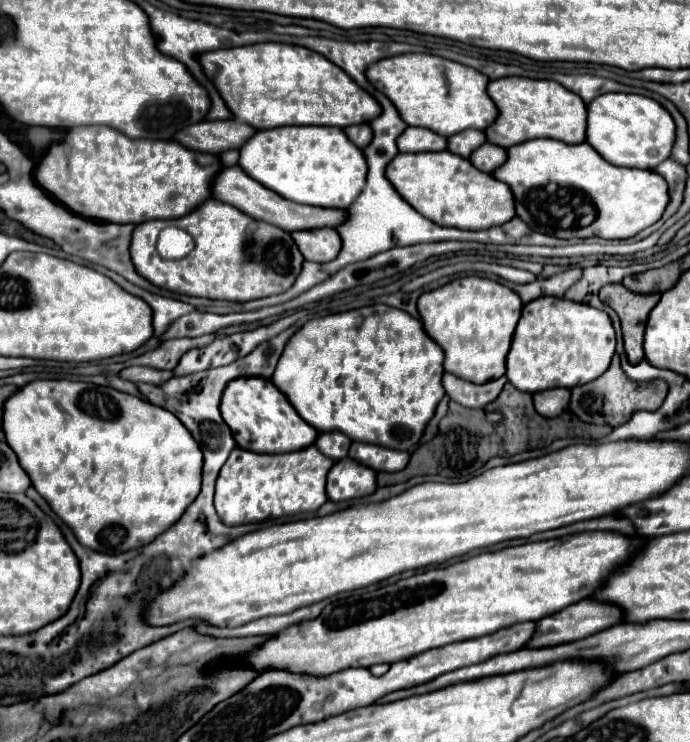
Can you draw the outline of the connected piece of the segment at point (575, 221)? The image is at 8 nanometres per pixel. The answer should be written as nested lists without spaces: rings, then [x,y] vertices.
[[[536,138],[524,144],[516,144],[508,148],[508,160],[494,172],[494,178],[506,182],[512,188],[518,218],[522,218],[532,230],[556,238],[590,238],[594,234],[606,234],[610,236],[608,240],[632,238],[644,228],[658,222],[670,202],[668,184],[658,172],[612,166],[588,142],[570,146],[560,140]]]

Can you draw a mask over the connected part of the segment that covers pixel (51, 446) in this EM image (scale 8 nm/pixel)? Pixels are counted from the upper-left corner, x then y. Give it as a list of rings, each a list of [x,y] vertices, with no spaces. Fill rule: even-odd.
[[[36,380],[20,388],[14,396],[10,396],[4,404],[4,434],[8,446],[16,452],[20,466],[26,470],[26,474],[32,480],[32,486],[40,492],[40,496],[46,498],[46,502],[52,506],[52,510],[72,528],[80,544],[86,548],[92,548],[96,552],[104,554],[120,554],[128,550],[142,548],[144,544],[150,544],[164,528],[170,528],[182,514],[188,504],[198,496],[200,492],[200,468],[202,468],[202,452],[200,446],[192,440],[192,434],[172,416],[168,410],[154,406],[142,398],[124,394],[114,390],[112,386],[96,386],[88,382],[72,382],[72,380]]]

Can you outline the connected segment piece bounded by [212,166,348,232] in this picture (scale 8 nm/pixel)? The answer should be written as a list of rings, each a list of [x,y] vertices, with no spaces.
[[[230,166],[224,168],[212,186],[212,196],[228,202],[232,206],[236,206],[238,210],[242,210],[244,214],[256,218],[256,220],[264,220],[270,224],[276,224],[278,228],[284,228],[288,232],[294,230],[314,230],[314,228],[338,228],[348,220],[348,212],[346,210],[338,210],[338,208],[316,208],[316,206],[304,206],[304,204],[296,204],[290,202],[286,198],[282,198],[280,194],[264,188],[262,184],[258,184],[256,180],[252,180],[248,174],[242,172],[240,166]]]

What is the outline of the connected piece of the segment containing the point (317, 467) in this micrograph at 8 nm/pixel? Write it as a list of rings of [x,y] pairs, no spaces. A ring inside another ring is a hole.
[[[308,446],[300,452],[288,454],[254,454],[242,448],[234,448],[220,470],[216,480],[214,506],[228,526],[262,522],[268,518],[280,518],[300,512],[316,512],[328,498],[324,492],[326,474],[334,460],[320,456],[316,446]]]

